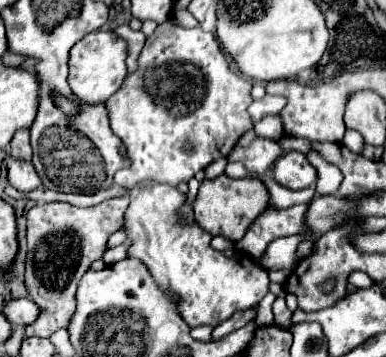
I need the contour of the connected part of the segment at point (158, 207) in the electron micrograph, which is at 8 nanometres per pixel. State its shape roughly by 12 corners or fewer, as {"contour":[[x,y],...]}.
{"contour":[[129,191],[129,255],[189,327],[255,307],[267,271],[177,225],[185,195]]}

